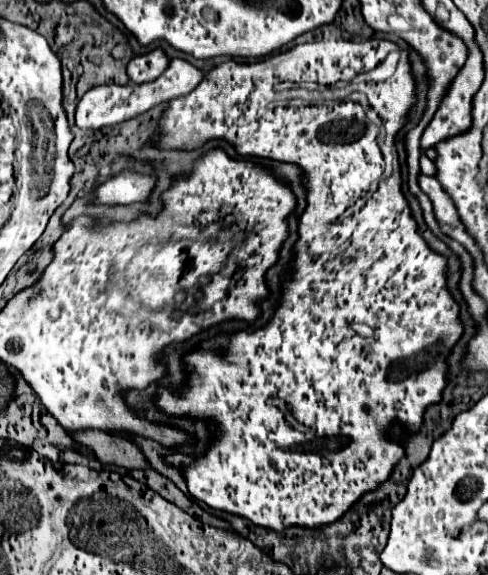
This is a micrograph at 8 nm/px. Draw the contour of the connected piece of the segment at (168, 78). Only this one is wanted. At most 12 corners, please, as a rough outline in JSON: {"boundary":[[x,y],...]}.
{"boundary":[[173,59],[143,85],[99,85],[83,95],[77,127],[137,117],[187,95],[203,71]]}

